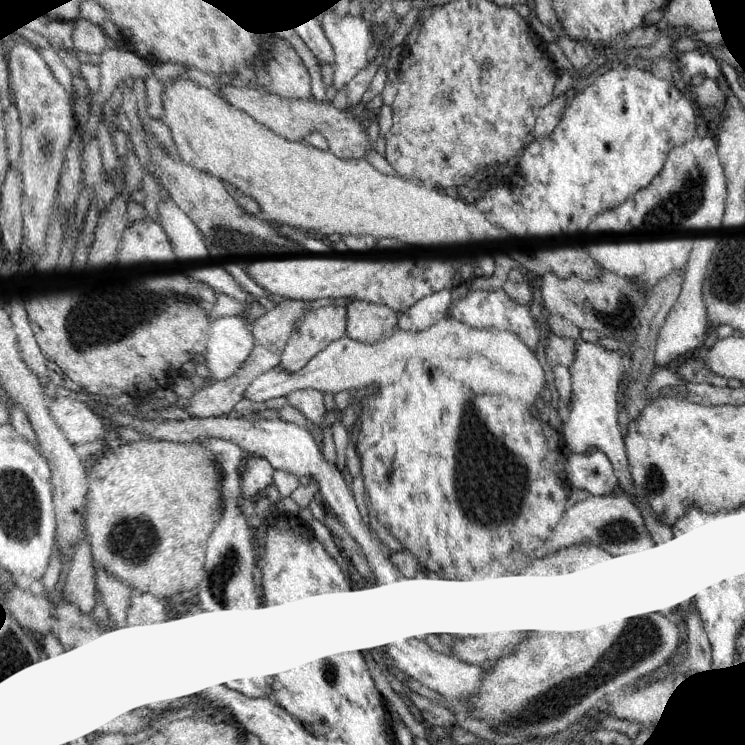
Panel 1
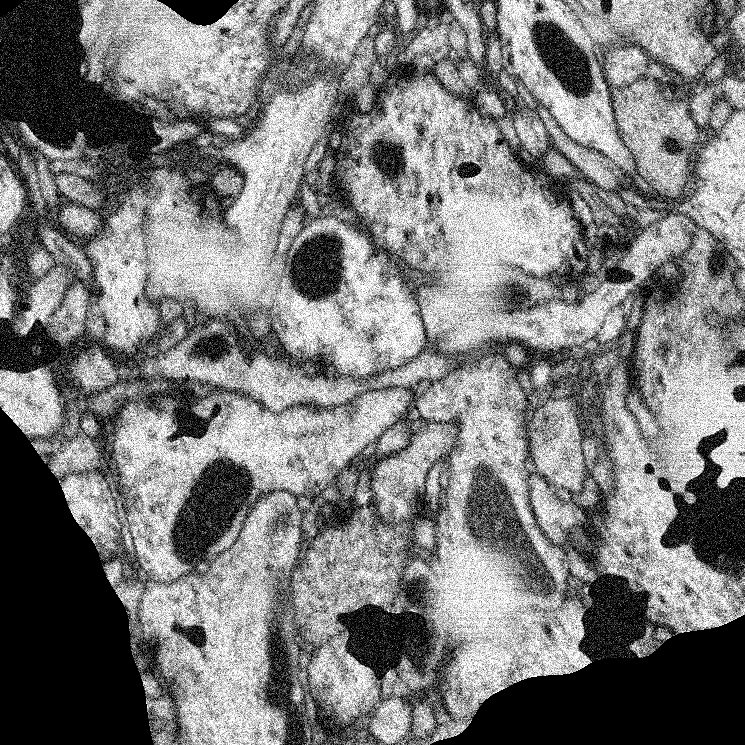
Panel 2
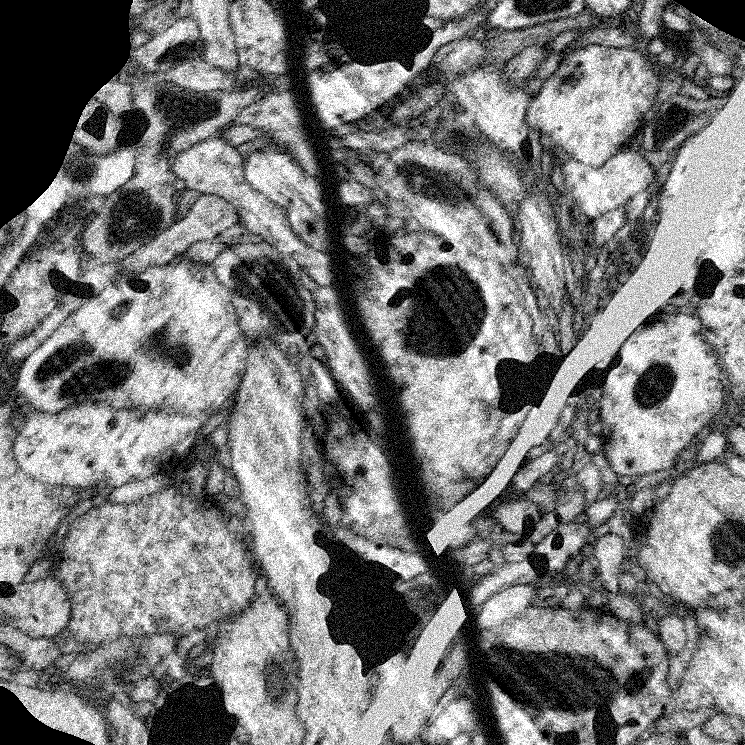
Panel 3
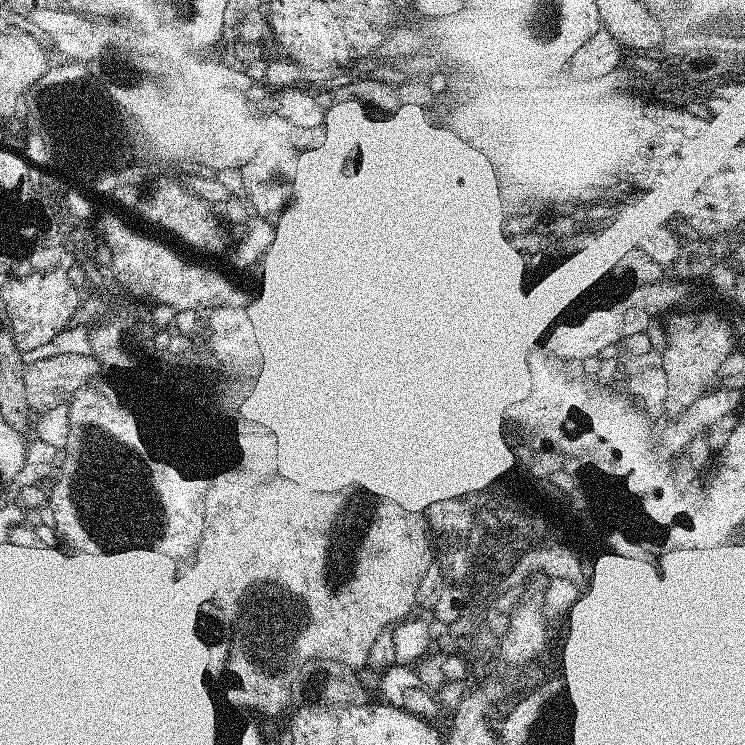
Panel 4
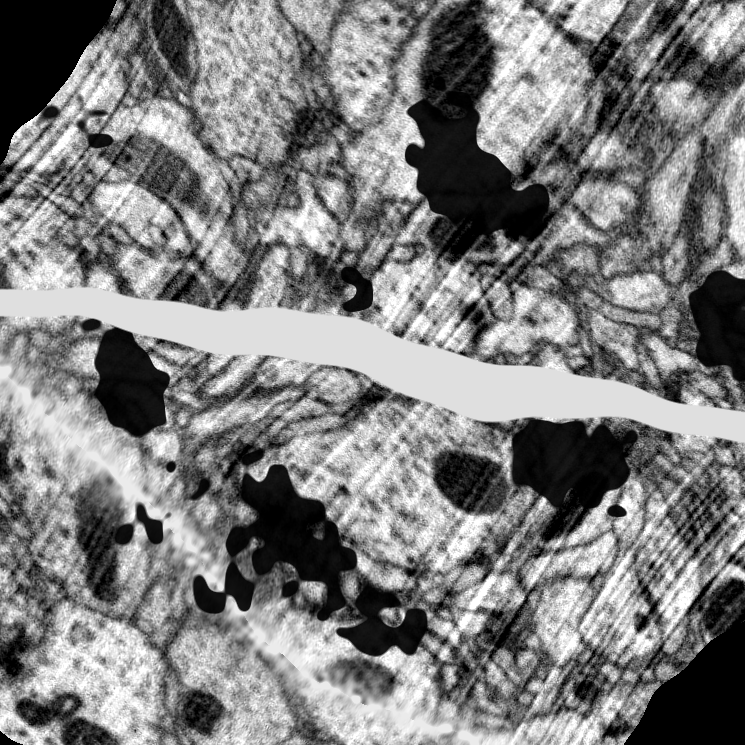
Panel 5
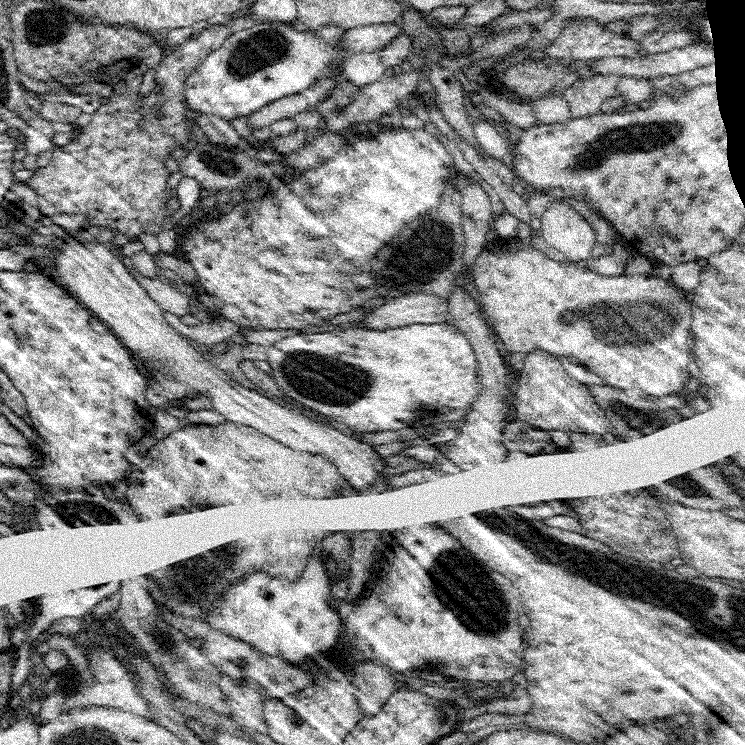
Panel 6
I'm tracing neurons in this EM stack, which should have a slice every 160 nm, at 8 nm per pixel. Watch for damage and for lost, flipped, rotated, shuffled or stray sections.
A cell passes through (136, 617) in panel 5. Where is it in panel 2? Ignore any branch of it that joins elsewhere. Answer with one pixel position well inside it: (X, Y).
(552, 326)

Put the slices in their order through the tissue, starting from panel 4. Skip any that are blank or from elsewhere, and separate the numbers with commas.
4, 6, 2, 5, 3, 1

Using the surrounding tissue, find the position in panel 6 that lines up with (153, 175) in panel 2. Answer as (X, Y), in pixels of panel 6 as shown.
(164, 472)

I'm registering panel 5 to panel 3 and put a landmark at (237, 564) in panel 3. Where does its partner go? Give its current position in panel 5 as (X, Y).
(237, 147)

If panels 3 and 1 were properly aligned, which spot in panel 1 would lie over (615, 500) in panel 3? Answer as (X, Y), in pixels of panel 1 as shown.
(250, 470)

